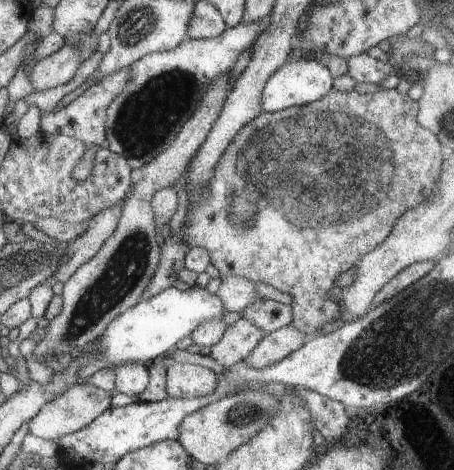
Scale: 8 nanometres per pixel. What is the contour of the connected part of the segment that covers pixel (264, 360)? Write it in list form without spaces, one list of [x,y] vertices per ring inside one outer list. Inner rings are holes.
[[[291,324],[284,326],[275,332],[266,334],[243,362],[262,370],[262,368],[280,362],[288,354],[301,348],[307,339],[308,336],[304,332],[296,330]]]

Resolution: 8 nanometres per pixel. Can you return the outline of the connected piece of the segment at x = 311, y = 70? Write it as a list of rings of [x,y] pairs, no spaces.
[[[314,59],[287,62],[271,76],[261,91],[262,112],[274,113],[294,106],[308,105],[325,98],[334,89],[333,80],[324,62]]]

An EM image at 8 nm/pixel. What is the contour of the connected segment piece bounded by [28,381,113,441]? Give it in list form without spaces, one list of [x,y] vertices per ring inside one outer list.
[[[80,381],[75,386],[69,387],[63,394],[54,396],[50,402],[46,402],[40,408],[40,411],[29,421],[28,434],[54,441],[62,436],[76,433],[111,408],[112,398],[113,395],[110,393],[94,388],[87,381]]]

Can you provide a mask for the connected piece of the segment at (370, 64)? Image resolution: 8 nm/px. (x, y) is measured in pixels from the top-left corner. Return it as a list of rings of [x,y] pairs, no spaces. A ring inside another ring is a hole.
[[[361,53],[347,59],[347,74],[356,81],[356,84],[377,84],[396,74],[396,71],[390,64],[375,60],[367,53]]]

